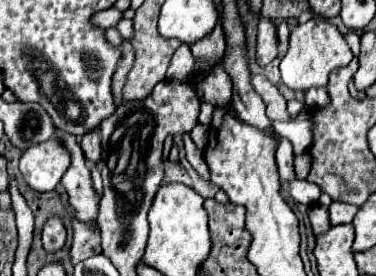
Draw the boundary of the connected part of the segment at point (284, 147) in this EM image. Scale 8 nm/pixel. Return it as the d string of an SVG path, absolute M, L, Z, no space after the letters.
M286 138L280 140L280 146L276 150L276 162L278 162L278 173L282 182L296 180L294 152L292 152L292 144Z

